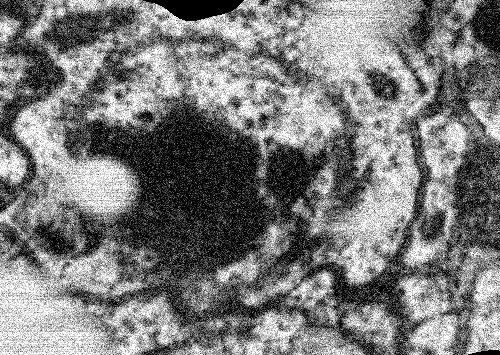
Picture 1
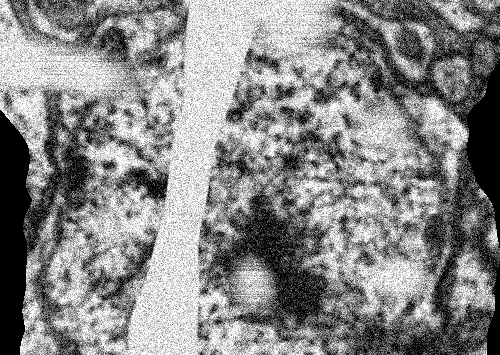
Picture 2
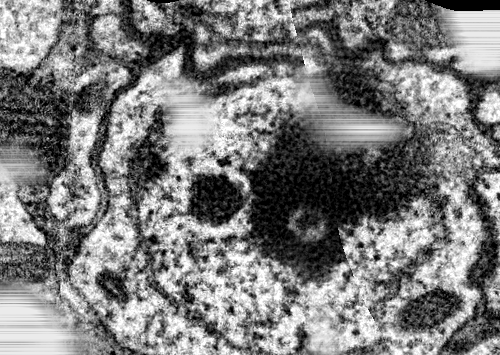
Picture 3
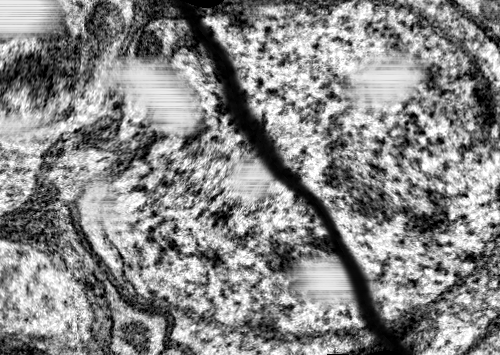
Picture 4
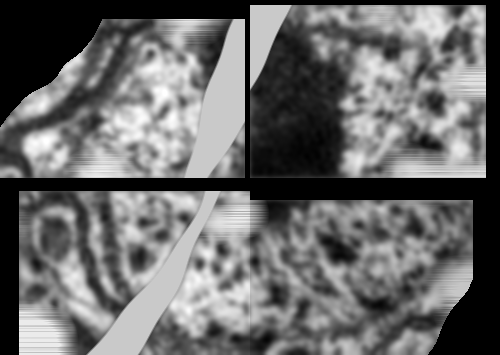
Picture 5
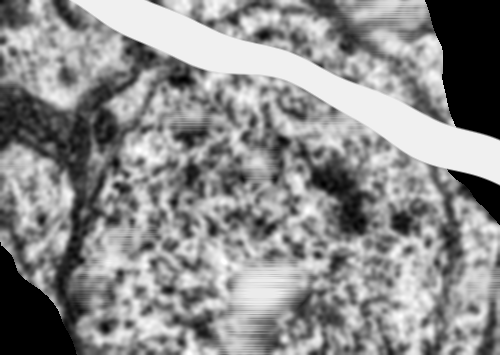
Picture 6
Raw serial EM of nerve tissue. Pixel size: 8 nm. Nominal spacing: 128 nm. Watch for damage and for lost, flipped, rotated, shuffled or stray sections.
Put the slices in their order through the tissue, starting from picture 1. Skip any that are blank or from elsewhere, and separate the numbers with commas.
1, 3, 5, 2, 4, 6

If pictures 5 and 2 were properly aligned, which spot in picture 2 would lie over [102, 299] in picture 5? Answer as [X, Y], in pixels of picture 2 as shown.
[340, 19]

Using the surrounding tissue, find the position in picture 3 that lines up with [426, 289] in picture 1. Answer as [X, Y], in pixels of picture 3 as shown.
[89, 54]

